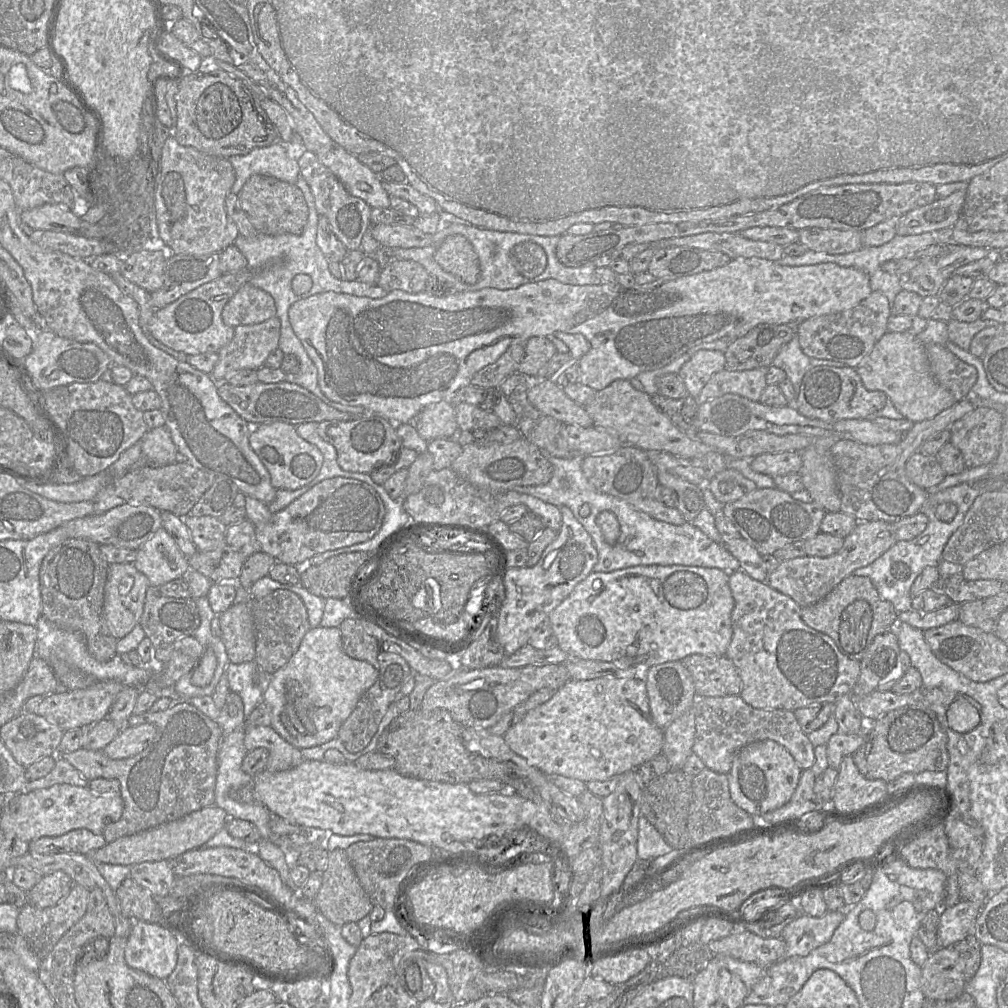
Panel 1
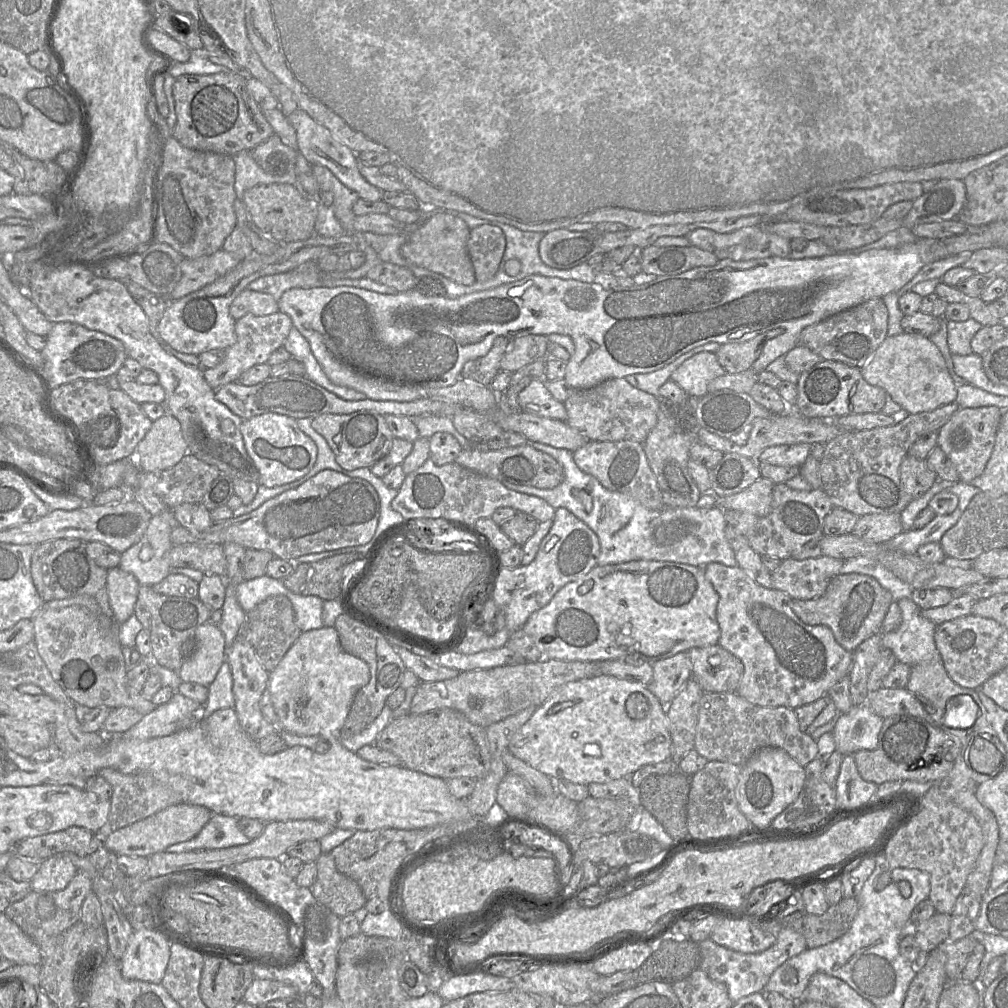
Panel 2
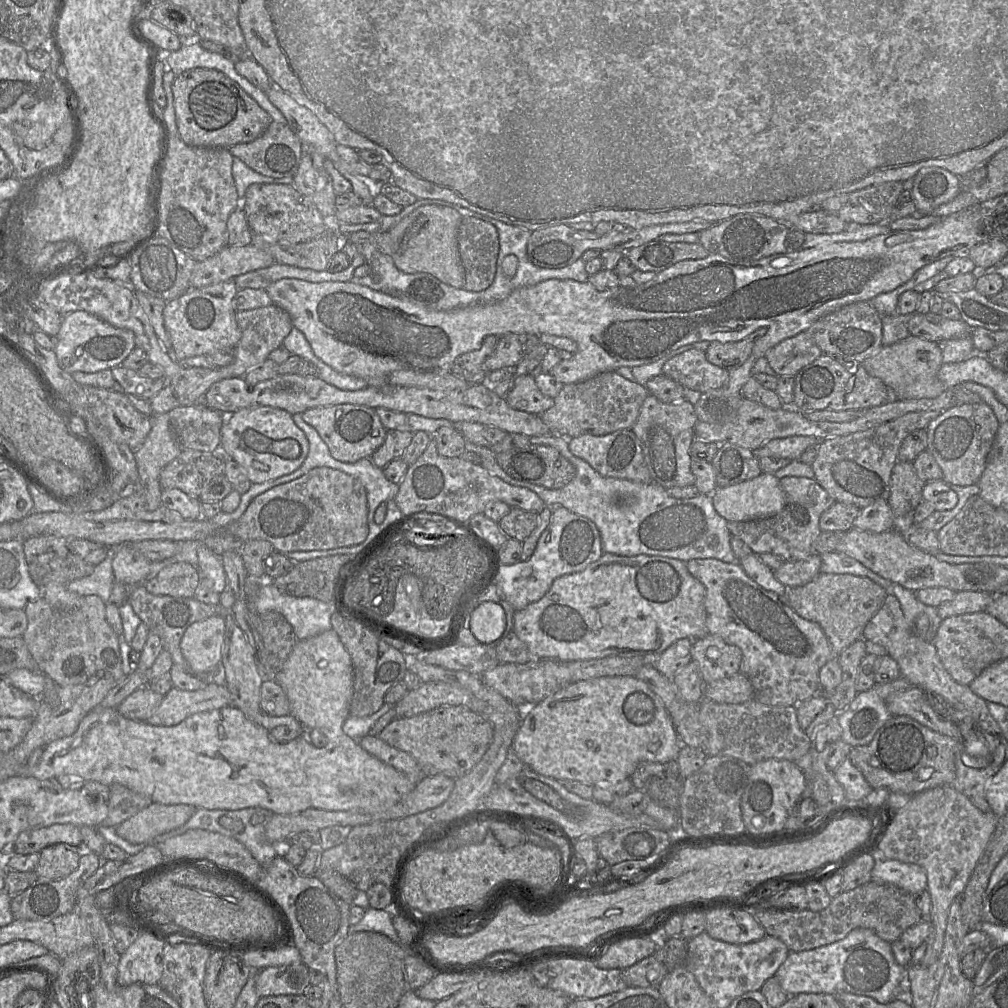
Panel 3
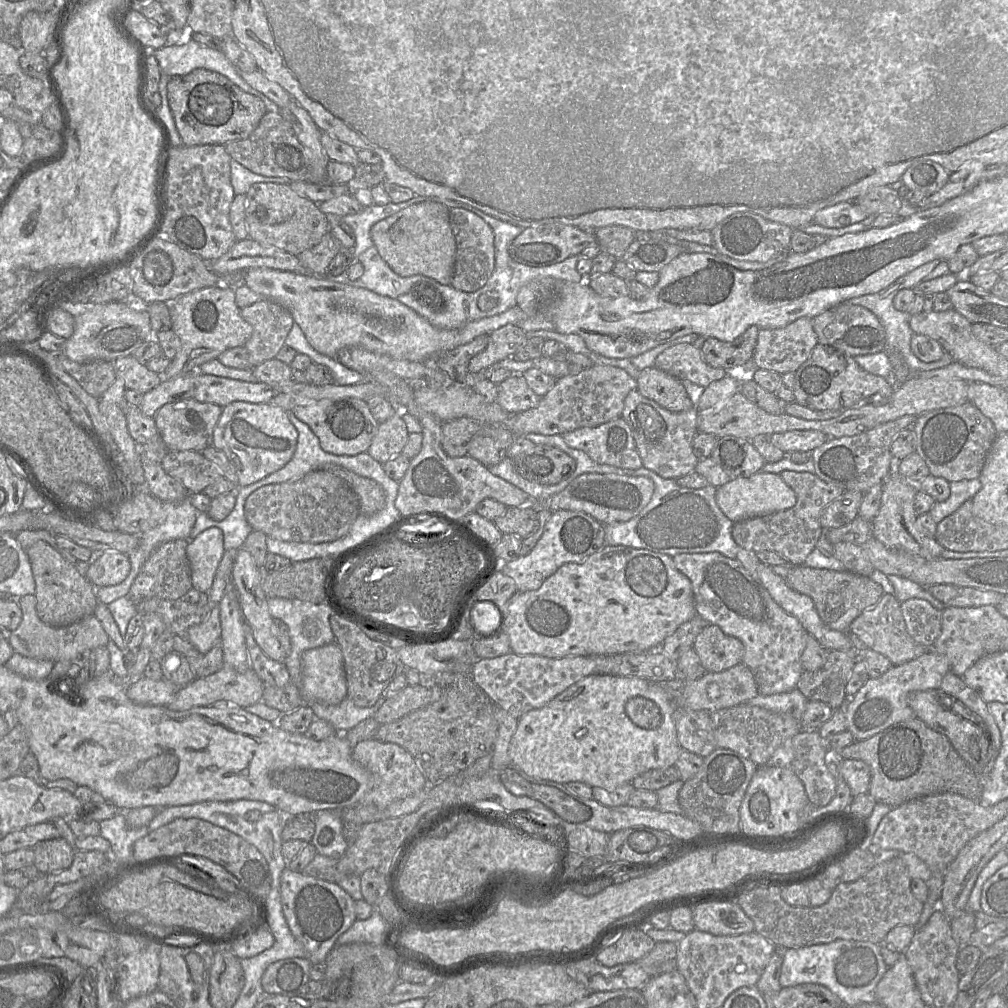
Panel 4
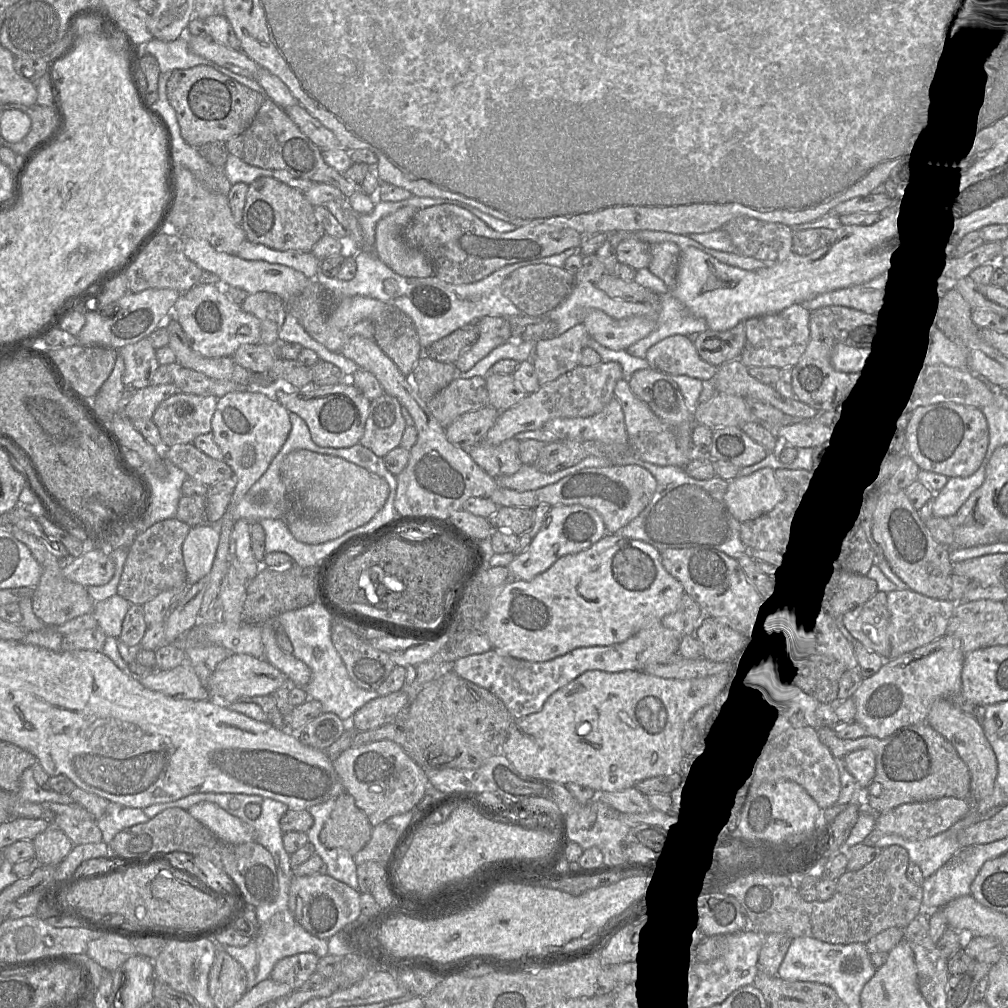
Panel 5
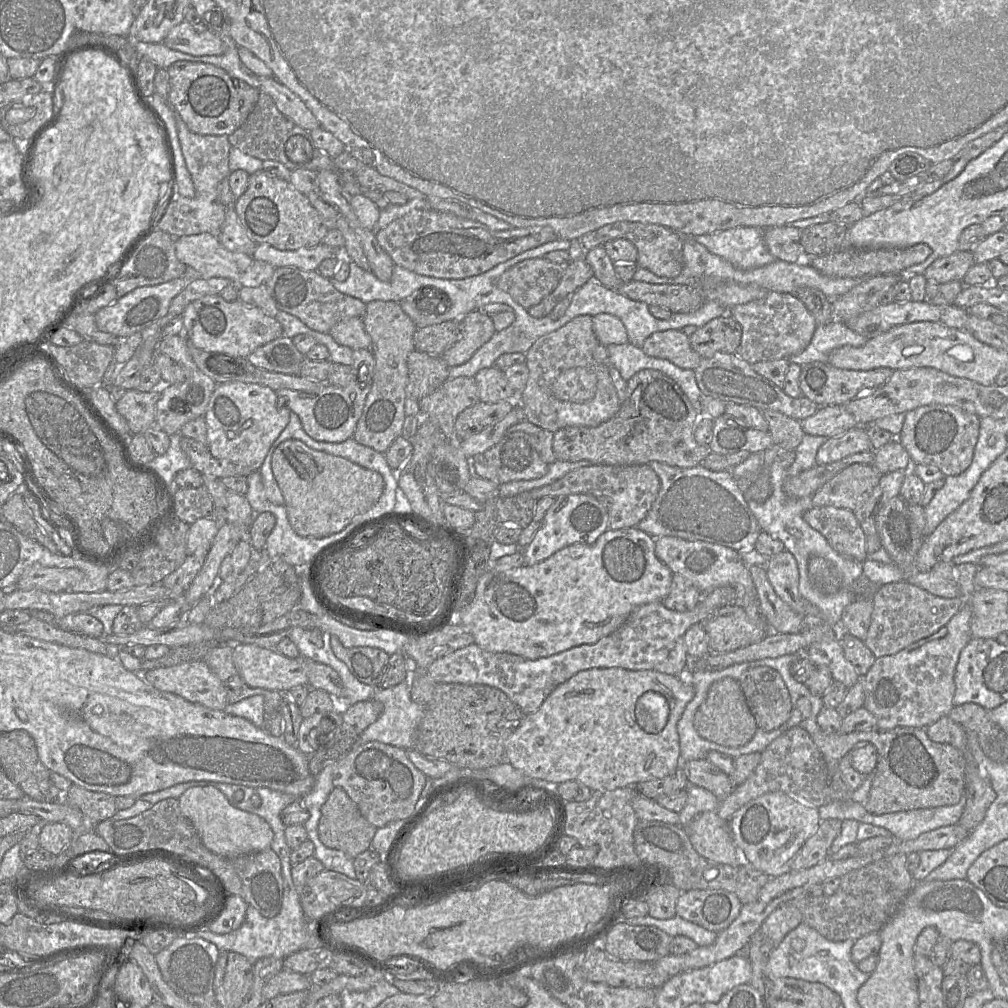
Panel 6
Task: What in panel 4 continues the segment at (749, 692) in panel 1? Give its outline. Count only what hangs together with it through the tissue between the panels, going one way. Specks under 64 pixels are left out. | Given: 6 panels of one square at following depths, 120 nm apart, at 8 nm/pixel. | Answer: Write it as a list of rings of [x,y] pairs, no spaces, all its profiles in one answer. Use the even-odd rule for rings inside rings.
[[[710,552],[678,554],[672,560],[691,582],[696,615],[743,643],[742,663],[752,672],[758,693],[768,696],[794,690],[804,671],[801,655],[809,637],[801,623],[786,613],[737,559]]]

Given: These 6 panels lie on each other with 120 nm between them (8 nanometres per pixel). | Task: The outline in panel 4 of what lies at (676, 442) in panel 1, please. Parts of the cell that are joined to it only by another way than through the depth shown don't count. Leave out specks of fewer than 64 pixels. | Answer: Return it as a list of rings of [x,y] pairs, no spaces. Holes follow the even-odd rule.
[[[593,364],[575,375],[556,379],[552,389],[541,397],[537,407],[510,415],[504,426],[515,436],[528,433],[563,435],[583,427],[596,427],[621,417],[626,396],[636,388],[636,379],[623,369]]]

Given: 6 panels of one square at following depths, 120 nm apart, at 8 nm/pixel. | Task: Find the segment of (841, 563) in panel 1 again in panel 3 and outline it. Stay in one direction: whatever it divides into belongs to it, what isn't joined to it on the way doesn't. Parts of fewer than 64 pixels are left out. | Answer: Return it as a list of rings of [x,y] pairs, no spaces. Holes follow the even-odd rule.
[[[879,500],[862,508],[853,521],[853,527],[874,533],[882,533],[894,529],[894,516],[887,501]],[[813,554],[804,560],[784,562],[773,573],[785,587],[798,587],[813,580],[820,573],[820,567],[820,555]]]

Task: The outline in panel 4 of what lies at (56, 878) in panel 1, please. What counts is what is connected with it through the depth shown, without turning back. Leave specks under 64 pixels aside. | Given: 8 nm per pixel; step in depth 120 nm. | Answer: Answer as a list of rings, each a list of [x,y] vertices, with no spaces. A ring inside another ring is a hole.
[[[63,837],[40,841],[33,849],[34,865],[41,874],[57,873],[69,868],[76,851]]]

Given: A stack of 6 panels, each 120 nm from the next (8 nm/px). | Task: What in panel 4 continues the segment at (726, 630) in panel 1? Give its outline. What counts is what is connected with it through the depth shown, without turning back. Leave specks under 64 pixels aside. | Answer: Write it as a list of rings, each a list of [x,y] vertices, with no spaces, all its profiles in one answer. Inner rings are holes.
[[[605,545],[596,553],[590,555],[582,563],[565,563],[548,577],[537,590],[515,593],[507,603],[506,616],[503,617],[501,630],[510,640],[511,652],[517,655],[538,655],[548,658],[563,658],[568,656],[615,655],[629,652],[647,652],[659,650],[664,639],[673,634],[680,625],[696,615],[694,597],[690,580],[679,572],[672,557],[646,549],[627,546]]]

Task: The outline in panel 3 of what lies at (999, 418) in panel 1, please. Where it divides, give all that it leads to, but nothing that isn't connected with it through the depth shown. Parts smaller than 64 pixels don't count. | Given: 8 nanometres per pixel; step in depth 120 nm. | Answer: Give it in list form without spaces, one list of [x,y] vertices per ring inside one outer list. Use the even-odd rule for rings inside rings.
[[[984,402],[971,404],[953,404],[929,422],[925,428],[927,434],[926,451],[931,453],[939,465],[942,480],[949,485],[969,486],[977,484],[986,466],[987,456],[992,447],[999,422],[993,410]]]

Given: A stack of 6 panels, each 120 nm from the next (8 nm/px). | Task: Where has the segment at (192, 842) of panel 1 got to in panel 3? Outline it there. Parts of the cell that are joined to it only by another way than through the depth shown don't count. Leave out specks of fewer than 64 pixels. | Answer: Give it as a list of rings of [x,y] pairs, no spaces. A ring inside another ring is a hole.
[[[152,803],[119,824],[116,833],[132,844],[142,844],[154,837],[184,825],[195,813],[190,805],[163,805]]]

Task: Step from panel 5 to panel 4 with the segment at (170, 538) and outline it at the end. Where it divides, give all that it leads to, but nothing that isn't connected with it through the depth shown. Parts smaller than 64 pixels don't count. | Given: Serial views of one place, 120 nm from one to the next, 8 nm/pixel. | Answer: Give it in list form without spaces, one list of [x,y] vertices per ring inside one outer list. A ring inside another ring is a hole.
[[[177,539],[160,544],[143,564],[128,593],[133,603],[158,597],[176,600],[192,589],[191,569],[186,550],[188,539]]]

